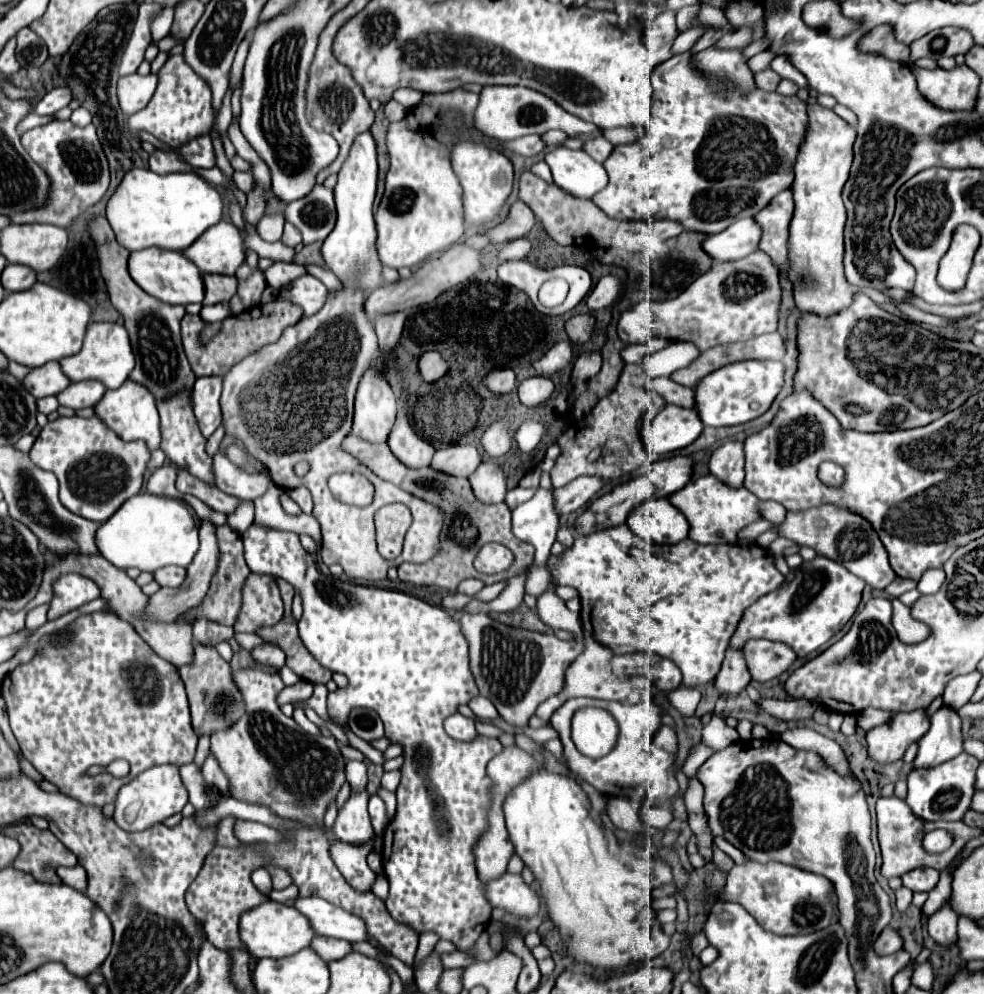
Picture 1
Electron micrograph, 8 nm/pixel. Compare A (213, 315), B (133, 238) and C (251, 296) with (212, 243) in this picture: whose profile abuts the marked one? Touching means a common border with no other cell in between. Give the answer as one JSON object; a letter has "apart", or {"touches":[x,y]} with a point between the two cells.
{"A":"apart","B":{"touches":[201,234]},"C":{"touches":[238,267]}}

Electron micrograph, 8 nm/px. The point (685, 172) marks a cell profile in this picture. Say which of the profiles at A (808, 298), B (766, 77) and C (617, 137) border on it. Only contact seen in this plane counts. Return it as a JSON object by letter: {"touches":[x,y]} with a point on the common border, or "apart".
{"A":{"touches":[801,146]},"B":{"touches":[765,90]},"C":{"touches":[629,142]}}

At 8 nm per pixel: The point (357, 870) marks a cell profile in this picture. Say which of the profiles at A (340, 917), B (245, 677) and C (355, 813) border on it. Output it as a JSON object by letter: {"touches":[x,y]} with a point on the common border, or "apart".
{"A":"apart","B":{"touches":[342,874]},"C":{"touches":[354,844]}}

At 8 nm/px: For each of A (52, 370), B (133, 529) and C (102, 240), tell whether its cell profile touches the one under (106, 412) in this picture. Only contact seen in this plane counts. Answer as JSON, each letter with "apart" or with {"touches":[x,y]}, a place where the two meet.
{"A":"apart","B":"apart","C":{"touches":[144,386]}}

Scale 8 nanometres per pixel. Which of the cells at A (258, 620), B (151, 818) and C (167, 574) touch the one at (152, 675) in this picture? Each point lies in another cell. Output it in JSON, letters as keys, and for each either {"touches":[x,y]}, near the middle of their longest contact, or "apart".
{"A":"apart","B":{"touches":[140,773]},"C":"apart"}

